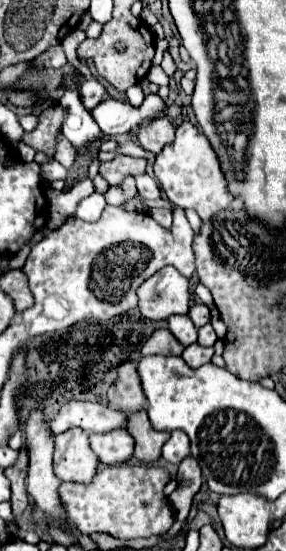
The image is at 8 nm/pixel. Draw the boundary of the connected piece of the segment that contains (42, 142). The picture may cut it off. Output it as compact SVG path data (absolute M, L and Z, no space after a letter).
M58 105L48 107L40 113L38 117L38 125L34 131L24 133L20 137L20 143L32 147L36 153L44 153L46 157L54 155L54 143L56 143L56 135L60 131L60 123L64 119L64 113L60 111Z

